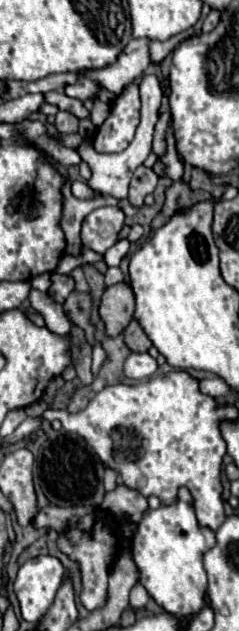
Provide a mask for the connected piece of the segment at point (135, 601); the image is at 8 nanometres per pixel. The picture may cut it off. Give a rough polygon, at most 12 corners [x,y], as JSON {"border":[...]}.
{"border":[[142,584],[130,590],[130,606],[144,608],[150,594]]}

